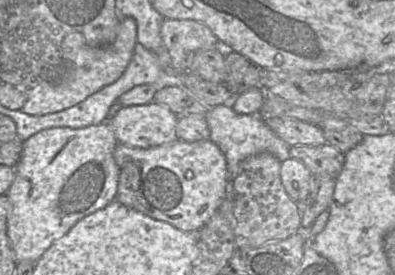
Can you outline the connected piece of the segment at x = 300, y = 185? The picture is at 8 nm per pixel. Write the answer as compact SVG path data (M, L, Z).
M290 158L283 161L280 177L285 191L294 202L306 200L313 174L300 160Z

